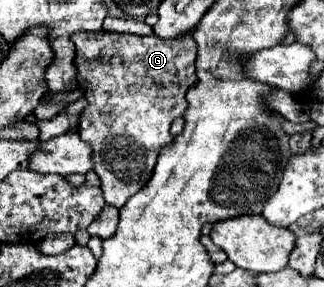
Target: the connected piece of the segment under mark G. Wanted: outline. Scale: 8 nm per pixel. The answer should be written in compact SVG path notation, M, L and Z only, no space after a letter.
M105 30L75 32L71 38L75 44L77 82L85 90L87 102L89 102L87 108L81 112L79 136L93 146L95 174L101 180L105 202L121 208L127 202L127 198L137 194L149 182L161 148L173 140L173 136L169 134L171 122L177 116L183 116L187 110L185 94L191 86L197 84L197 74L195 74L197 44L191 36L163 40L163 38L157 38L157 34L135 36L135 34L117 34L117 32L105 32Z

